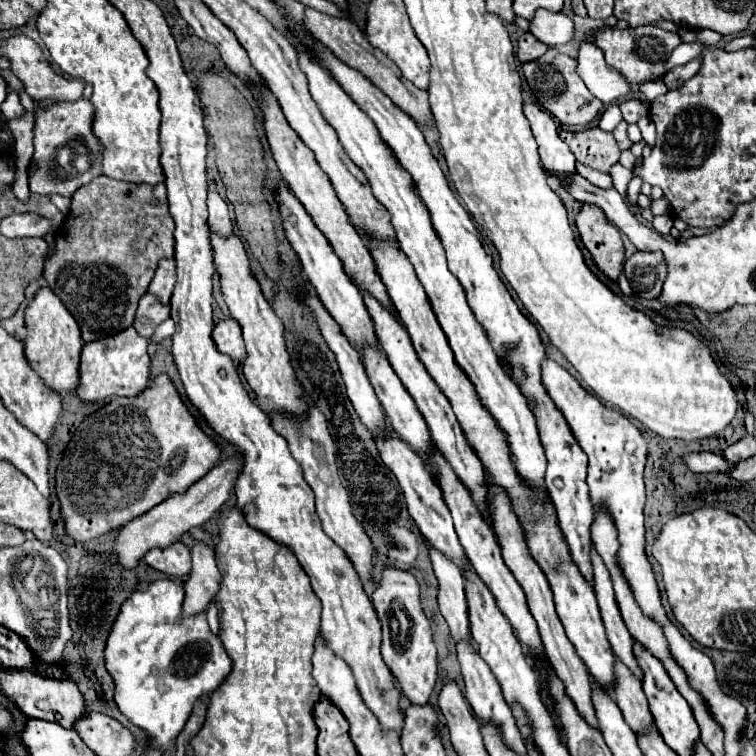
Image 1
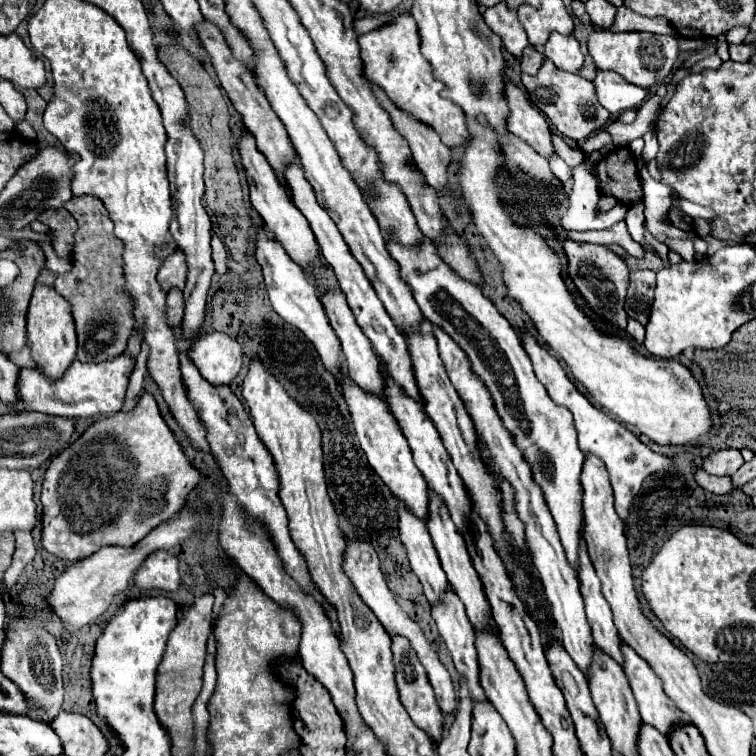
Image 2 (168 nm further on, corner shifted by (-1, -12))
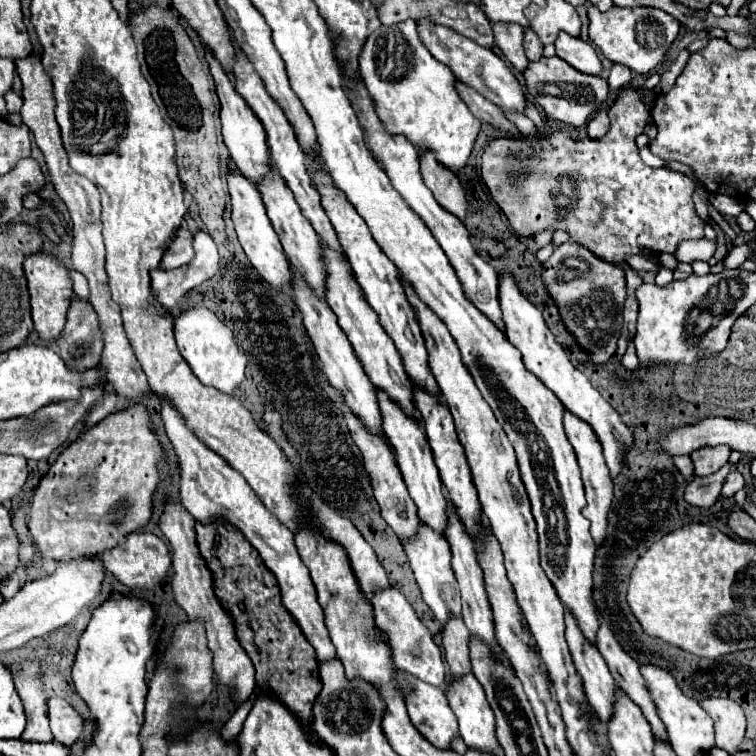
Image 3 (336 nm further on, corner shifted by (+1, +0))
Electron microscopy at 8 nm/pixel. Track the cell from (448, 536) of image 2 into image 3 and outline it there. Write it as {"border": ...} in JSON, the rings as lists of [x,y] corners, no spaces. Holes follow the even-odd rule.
{"border":[[[378,388],[376,396],[378,396],[380,414],[382,414],[382,432],[386,434],[386,440],[392,446],[394,454],[396,454],[396,464],[398,464],[398,468],[402,472],[402,478],[406,482],[406,488],[408,488],[412,500],[418,506],[418,516],[420,516],[422,522],[430,524],[436,532],[444,532],[448,500],[444,496],[442,480],[438,476],[438,468],[434,464],[434,456],[430,452],[430,444],[426,440],[424,428],[414,416],[408,416],[384,390]]]}

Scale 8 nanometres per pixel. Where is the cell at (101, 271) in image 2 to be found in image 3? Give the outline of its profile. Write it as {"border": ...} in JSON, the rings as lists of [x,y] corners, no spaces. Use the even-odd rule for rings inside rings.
{"border":[[[72,300],[66,326],[54,348],[72,370],[94,366],[102,356],[102,332],[94,308],[88,302]]]}

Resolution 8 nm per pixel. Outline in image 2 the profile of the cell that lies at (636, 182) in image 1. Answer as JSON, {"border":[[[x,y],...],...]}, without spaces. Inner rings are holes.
{"border":[[[616,222],[612,228],[608,230],[586,230],[586,232],[568,232],[568,238],[580,240],[580,242],[596,242],[596,244],[618,244],[622,248],[626,248],[632,256],[642,258],[642,246],[638,242],[634,242],[630,238],[630,232],[626,228],[626,222]]]}

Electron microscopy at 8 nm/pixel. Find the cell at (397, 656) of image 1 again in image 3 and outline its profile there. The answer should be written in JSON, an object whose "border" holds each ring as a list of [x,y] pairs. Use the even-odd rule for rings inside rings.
{"border":[[[410,674],[408,680],[414,684],[414,692],[410,692],[410,700],[406,702],[412,726],[432,746],[450,748],[452,740],[458,736],[458,722],[446,704],[446,694],[436,686],[422,684]]]}

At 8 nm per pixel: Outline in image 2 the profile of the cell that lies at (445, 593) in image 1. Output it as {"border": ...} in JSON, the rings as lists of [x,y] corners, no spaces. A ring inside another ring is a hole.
{"border":[[[402,504],[398,508],[398,514],[400,514],[398,520],[400,540],[408,550],[412,572],[420,578],[428,602],[432,606],[440,604],[444,594],[448,592],[448,580],[444,576],[444,570],[440,568],[438,552],[432,544],[428,528],[420,518],[412,516],[412,512],[408,512]]]}

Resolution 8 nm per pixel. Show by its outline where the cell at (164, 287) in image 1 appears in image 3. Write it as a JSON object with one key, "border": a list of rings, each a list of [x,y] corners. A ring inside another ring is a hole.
{"border":[[[184,224],[184,226],[176,232],[176,238],[174,238],[172,244],[168,246],[168,250],[164,252],[162,262],[160,262],[160,268],[174,270],[174,268],[186,266],[186,264],[194,258],[192,240],[194,240],[194,232],[190,230],[188,224]]]}

